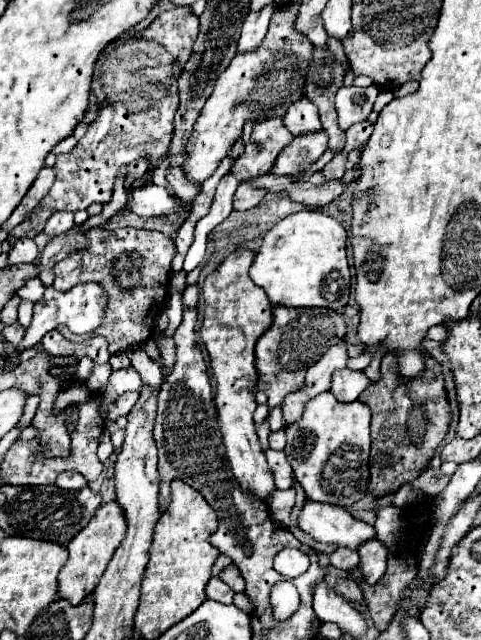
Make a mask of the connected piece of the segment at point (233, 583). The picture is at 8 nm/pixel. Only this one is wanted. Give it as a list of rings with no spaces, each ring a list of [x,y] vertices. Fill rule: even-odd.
[[[233,564],[225,566],[225,568],[219,572],[219,578],[221,578],[225,584],[229,584],[235,592],[241,592],[241,590],[245,588],[245,580],[243,580],[241,572],[237,570],[237,566],[233,566]]]

